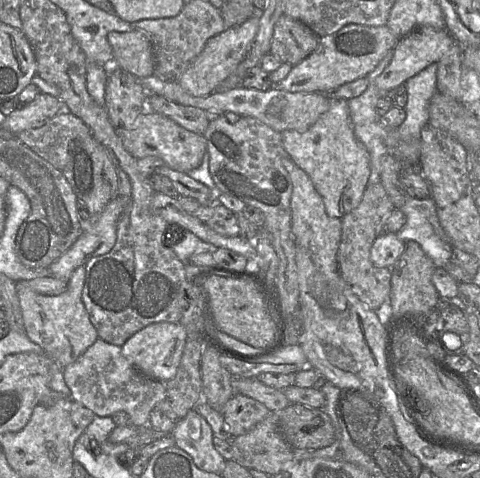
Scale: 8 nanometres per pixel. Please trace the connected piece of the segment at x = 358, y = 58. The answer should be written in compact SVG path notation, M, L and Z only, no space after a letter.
M348 24L337 32L320 37L316 50L292 66L288 75L274 87L287 92L328 92L358 78L366 77L393 50L399 37L386 26Z

